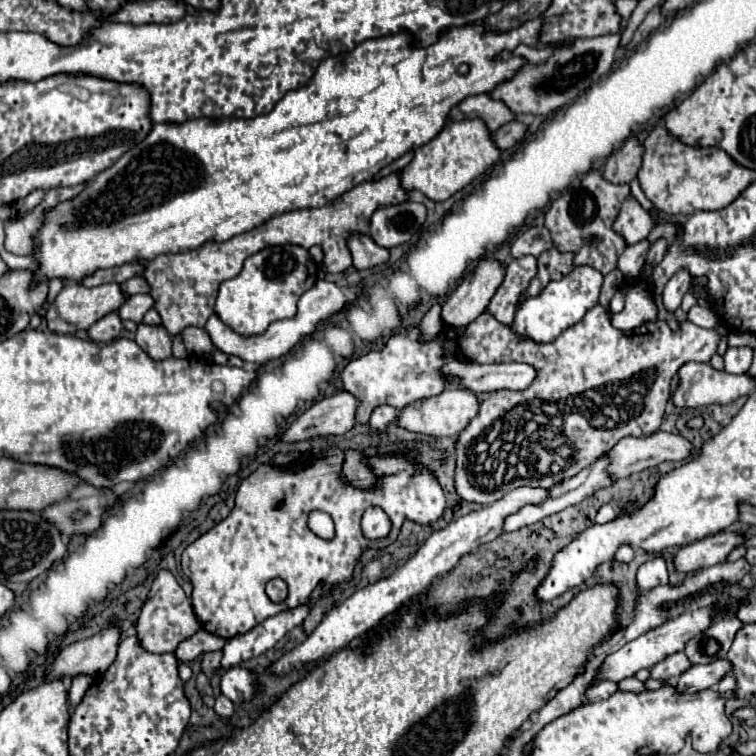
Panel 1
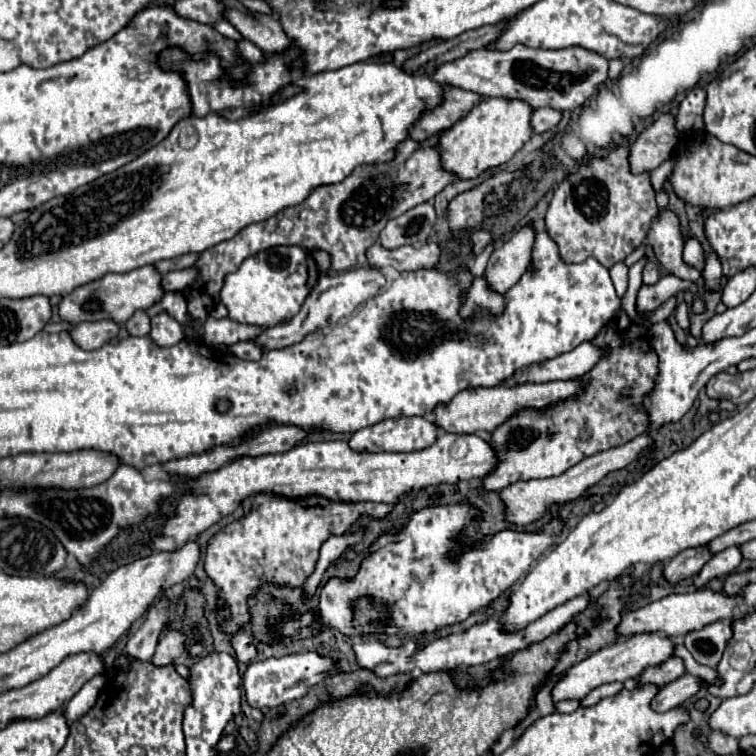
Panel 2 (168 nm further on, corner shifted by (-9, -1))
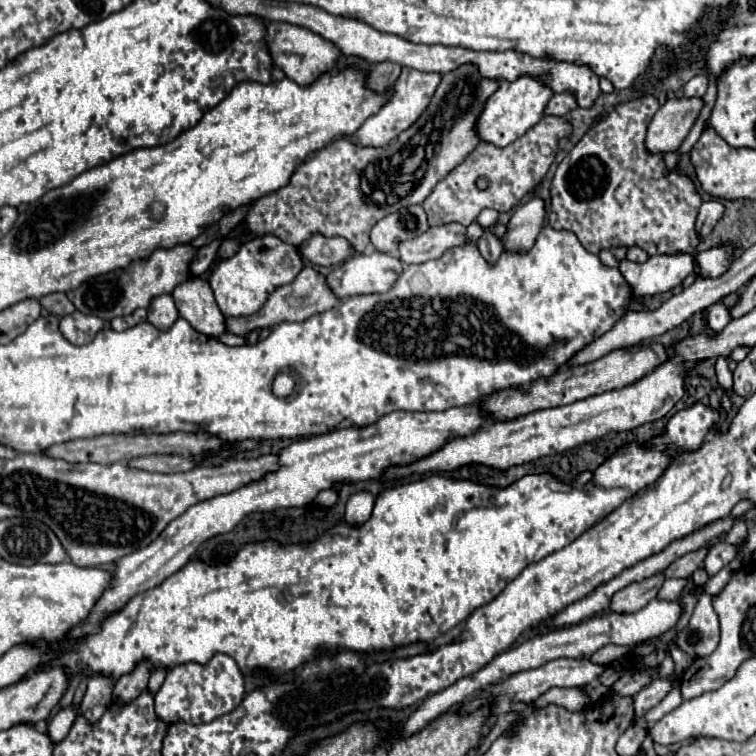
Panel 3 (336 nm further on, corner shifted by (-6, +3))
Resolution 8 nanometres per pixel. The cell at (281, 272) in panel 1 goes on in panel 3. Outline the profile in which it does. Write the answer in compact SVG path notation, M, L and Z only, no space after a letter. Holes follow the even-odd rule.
M262 235L242 243L232 257L216 263L208 283L214 291L220 311L226 317L242 317L256 313L276 287L290 283L300 271L302 257L294 245L288 245L274 235Z

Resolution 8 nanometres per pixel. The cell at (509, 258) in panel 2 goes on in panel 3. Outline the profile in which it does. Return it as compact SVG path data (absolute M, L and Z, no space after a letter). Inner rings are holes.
M534 197L526 201L524 205L520 205L508 223L506 235L502 237L504 249L524 247L524 251L528 251L528 247L532 247L532 243L536 241L536 235L540 233L544 225L544 217L546 217L544 199Z

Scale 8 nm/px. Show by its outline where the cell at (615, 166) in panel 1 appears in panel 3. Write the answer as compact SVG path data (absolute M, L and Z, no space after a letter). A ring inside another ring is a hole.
M700 97L668 99L648 125L646 147L652 153L678 151L692 125L696 123L704 101Z

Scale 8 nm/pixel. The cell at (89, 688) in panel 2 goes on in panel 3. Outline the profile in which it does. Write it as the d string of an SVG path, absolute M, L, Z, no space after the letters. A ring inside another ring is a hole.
M70 705L70 707L62 709L62 711L50 721L50 725L48 725L48 737L50 737L50 741L52 741L54 745L60 743L60 741L68 735L74 719L76 719L76 709Z

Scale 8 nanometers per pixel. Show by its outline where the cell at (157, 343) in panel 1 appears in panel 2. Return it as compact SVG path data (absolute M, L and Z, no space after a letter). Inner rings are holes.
M163 313L163 315L155 315L151 319L151 333L149 333L149 337L159 347L173 347L185 335L183 335L183 327L175 319L171 319L167 313Z

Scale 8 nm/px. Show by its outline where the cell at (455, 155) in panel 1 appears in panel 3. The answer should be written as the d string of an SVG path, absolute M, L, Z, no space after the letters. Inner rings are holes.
M520 75L516 81L502 81L498 91L488 99L488 103L476 123L476 131L478 131L480 139L490 141L496 147L506 147L506 145L514 143L520 135L524 135L544 117L544 107L548 105L552 95L554 95L554 91L542 79L530 77L530 75Z

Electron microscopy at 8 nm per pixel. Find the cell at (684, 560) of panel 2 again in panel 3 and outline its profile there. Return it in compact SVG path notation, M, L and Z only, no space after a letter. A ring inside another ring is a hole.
M656 573L656 575L652 575L640 583L632 583L628 587L620 589L618 593L612 595L608 611L612 611L612 613L634 613L634 611L646 607L656 597L656 591L660 589L662 583L664 583L664 575Z

